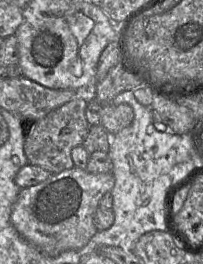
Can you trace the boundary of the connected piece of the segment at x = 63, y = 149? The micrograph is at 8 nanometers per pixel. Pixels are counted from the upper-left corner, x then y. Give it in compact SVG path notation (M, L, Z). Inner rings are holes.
M76 94L72 100L36 120L34 124L28 120L27 135L24 140L24 153L28 164L39 166L51 174L58 174L75 167L71 150L76 146L82 146L90 127L85 117L86 107L87 101Z

